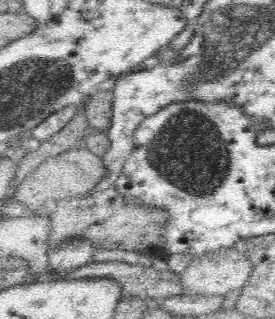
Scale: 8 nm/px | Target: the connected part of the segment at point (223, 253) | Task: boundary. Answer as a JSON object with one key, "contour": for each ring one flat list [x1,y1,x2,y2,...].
{"contour":[[234,248,221,249,194,257,186,270,179,274,178,283,186,294,225,296,242,288,254,268,244,253]]}

